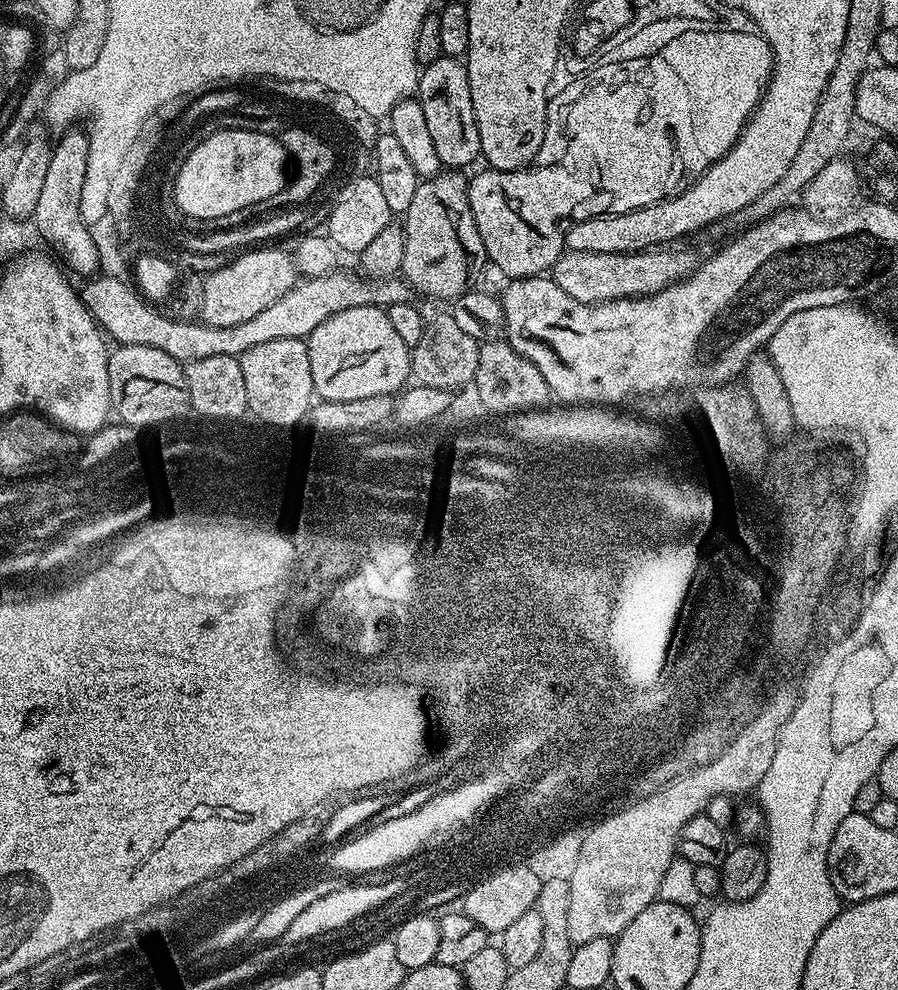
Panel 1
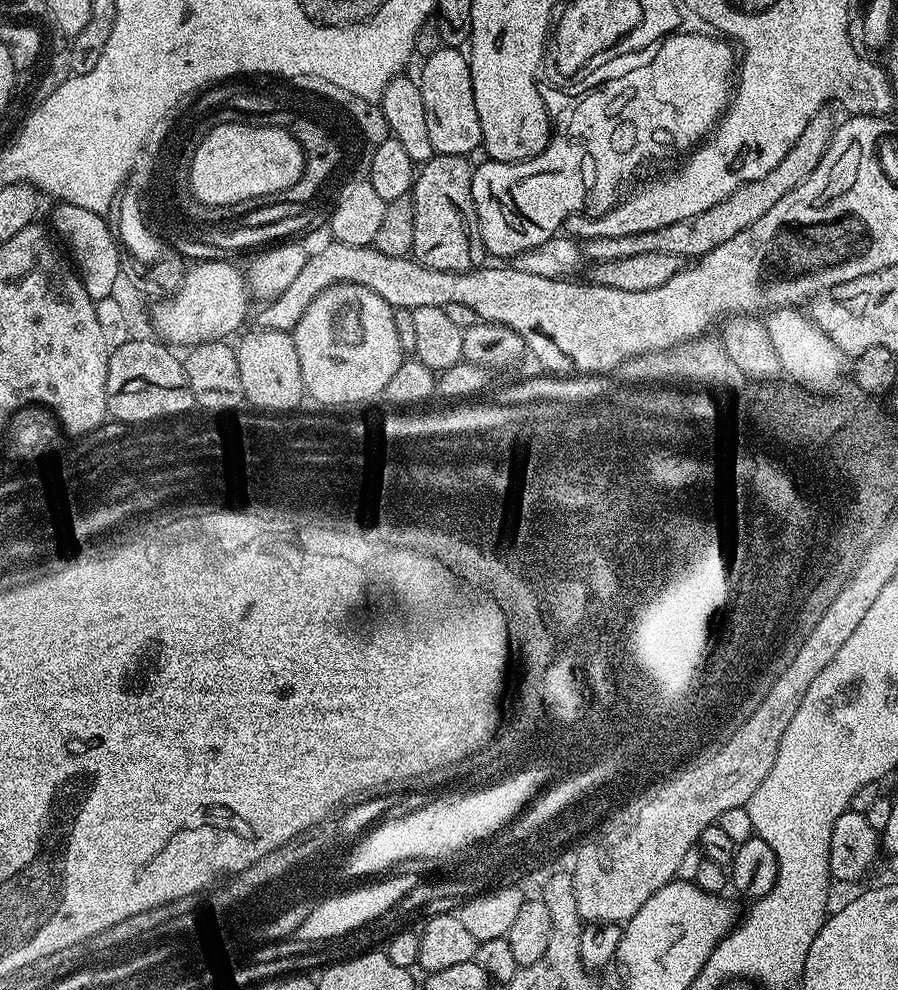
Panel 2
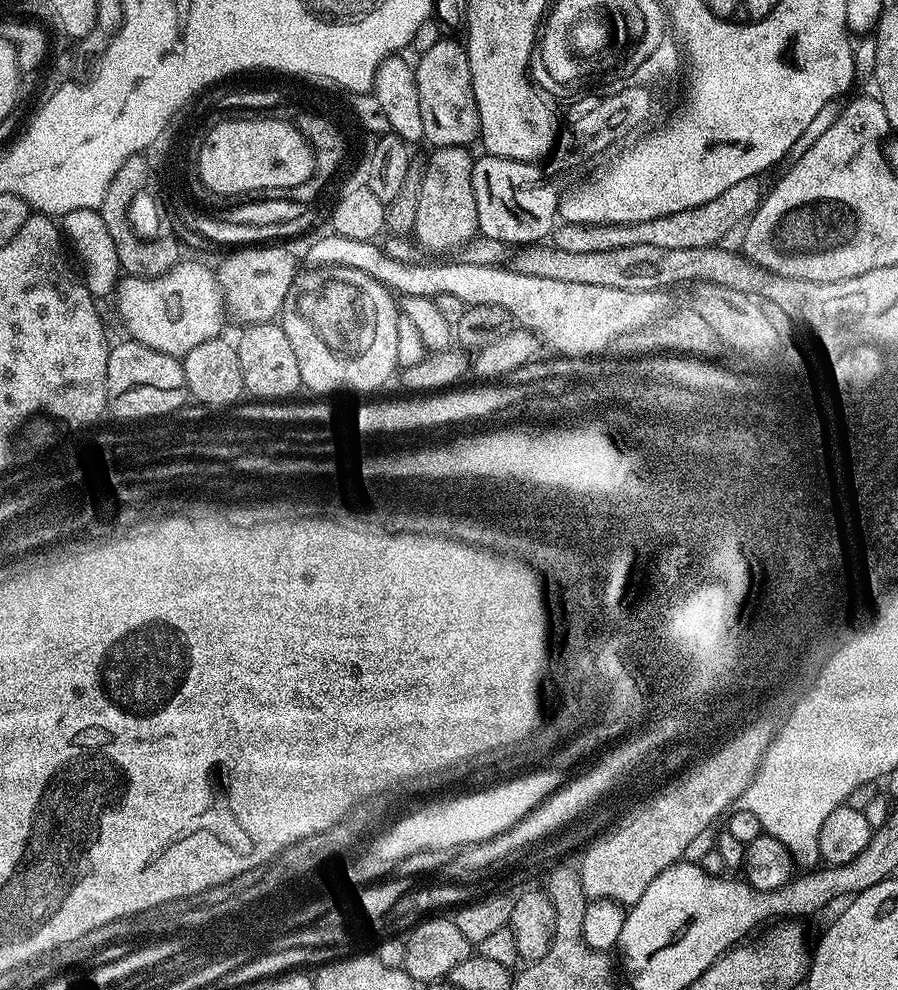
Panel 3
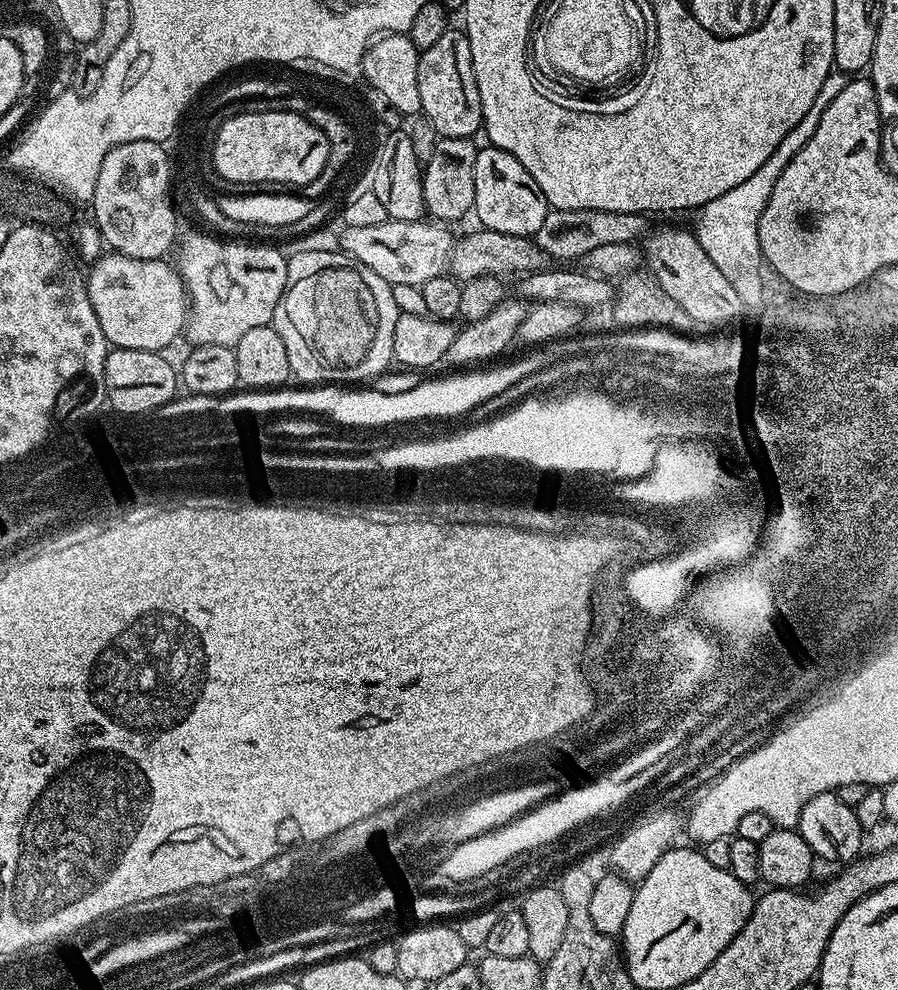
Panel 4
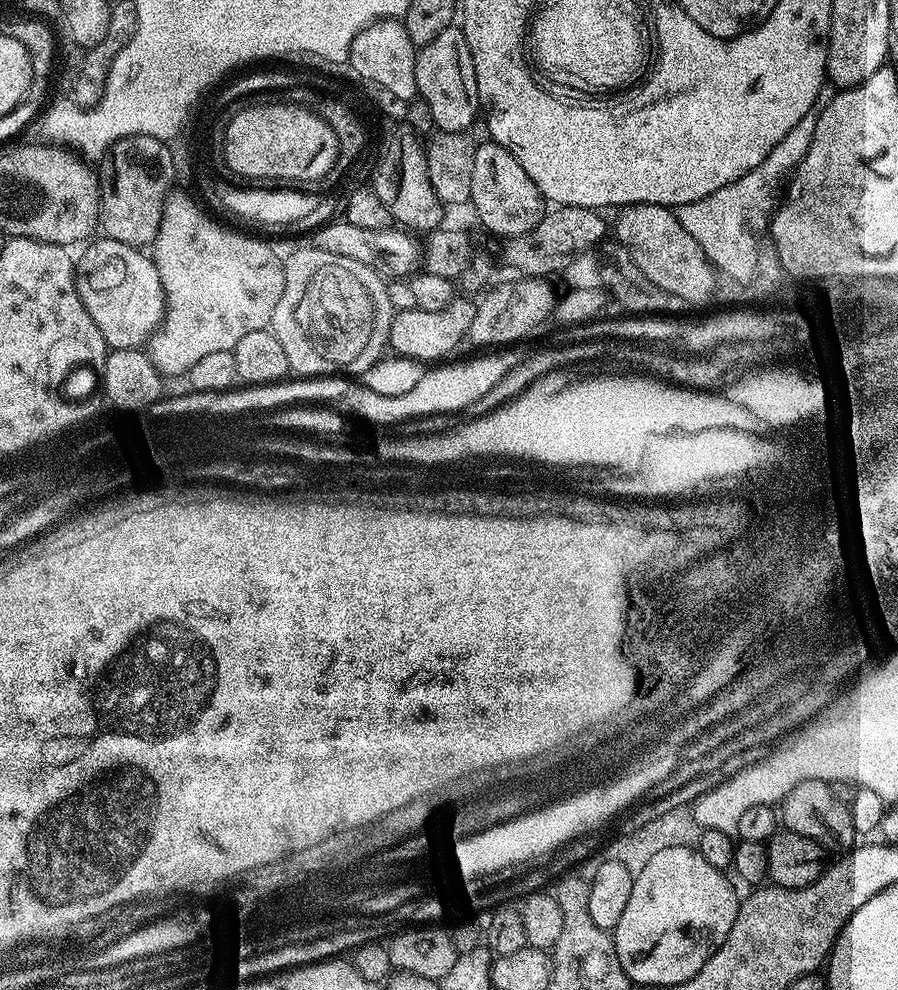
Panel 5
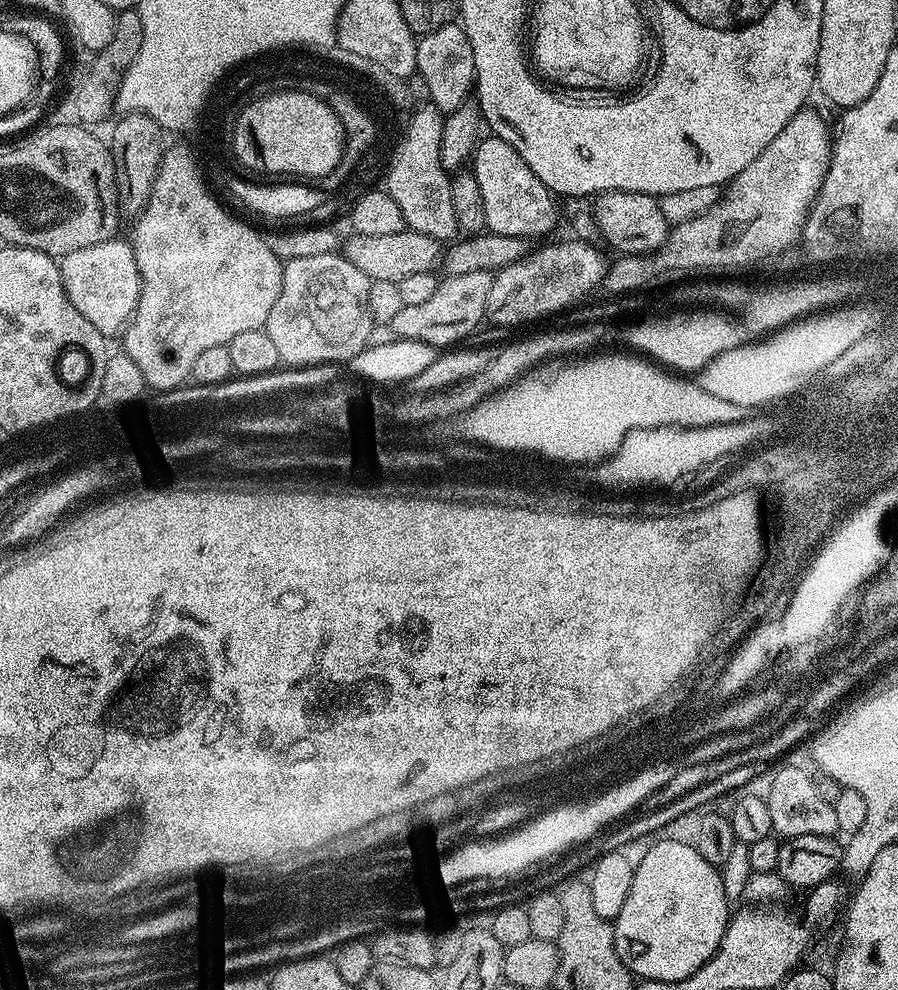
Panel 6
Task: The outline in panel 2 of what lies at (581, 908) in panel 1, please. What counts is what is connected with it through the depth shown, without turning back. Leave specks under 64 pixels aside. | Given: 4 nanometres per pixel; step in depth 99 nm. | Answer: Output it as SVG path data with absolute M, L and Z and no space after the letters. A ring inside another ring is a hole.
M731 747L724 749L724 752L719 753L717 757L713 757L710 760L704 762L700 767L691 769L688 771L688 778L686 781L686 788L668 789L663 794L658 796L647 796L644 799L638 800L635 804L631 804L631 807L625 808L625 815L622 818L618 818L612 824L608 822L608 828L604 828L603 834L593 836L591 839L585 839L583 843L575 849L576 852L576 865L570 868L572 874L572 881L574 882L574 899L578 901L578 914L581 920L588 924L617 924L623 925L634 914L638 914L638 910L642 910L642 906L646 906L646 898L650 898L654 895L659 888L666 886L672 880L677 879L680 867L684 864L684 859L688 856L688 851L691 848L697 847L702 830L706 830L706 826L717 823L722 814L726 814L726 810L734 810L735 808L743 808L747 805L748 800L754 794L754 790L758 790L758 786L762 786L762 778L766 778L766 774L770 774L770 760L762 756L762 760L766 762L756 762L754 756L748 752L742 752L742 750L732 750Z

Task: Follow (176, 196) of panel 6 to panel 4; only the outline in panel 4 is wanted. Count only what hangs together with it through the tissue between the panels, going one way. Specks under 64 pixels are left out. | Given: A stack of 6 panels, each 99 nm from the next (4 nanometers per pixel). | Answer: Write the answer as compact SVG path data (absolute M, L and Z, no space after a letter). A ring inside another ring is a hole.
M200 232L190 233L178 244L178 271L184 280L184 290L188 294L190 305L186 321L186 340L188 336L189 345L192 346L213 344L230 348L240 341L242 334L271 325L274 310L284 296L288 262L280 253L279 247L269 246L263 242L229 242L227 239Z

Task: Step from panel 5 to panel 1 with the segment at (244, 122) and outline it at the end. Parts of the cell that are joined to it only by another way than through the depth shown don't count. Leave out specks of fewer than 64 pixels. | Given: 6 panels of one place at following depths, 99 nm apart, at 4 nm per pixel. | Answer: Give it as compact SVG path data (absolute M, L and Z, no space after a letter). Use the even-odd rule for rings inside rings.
M217 127L201 144L192 146L189 157L178 170L176 180L176 202L181 213L190 220L222 218L226 214L241 212L246 206L254 206L283 190L284 147L275 136L256 133L254 130L238 130L236 127Z

